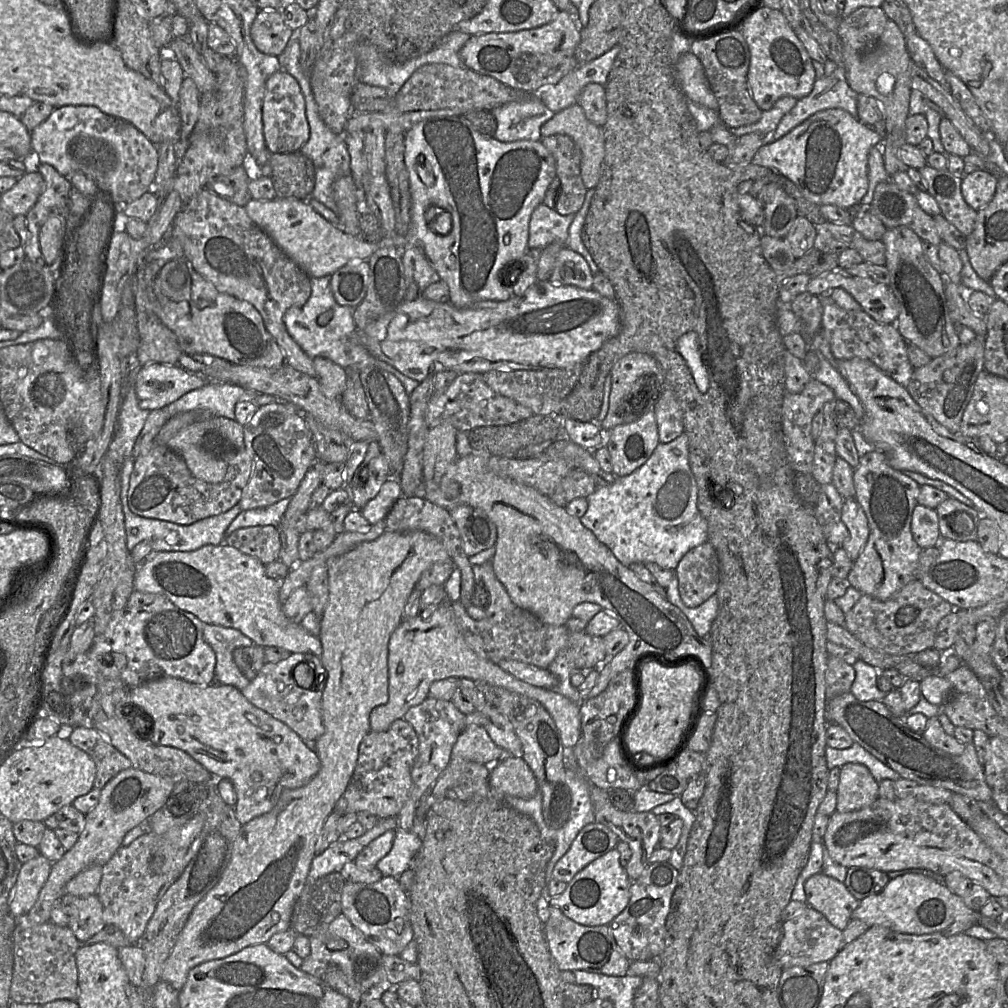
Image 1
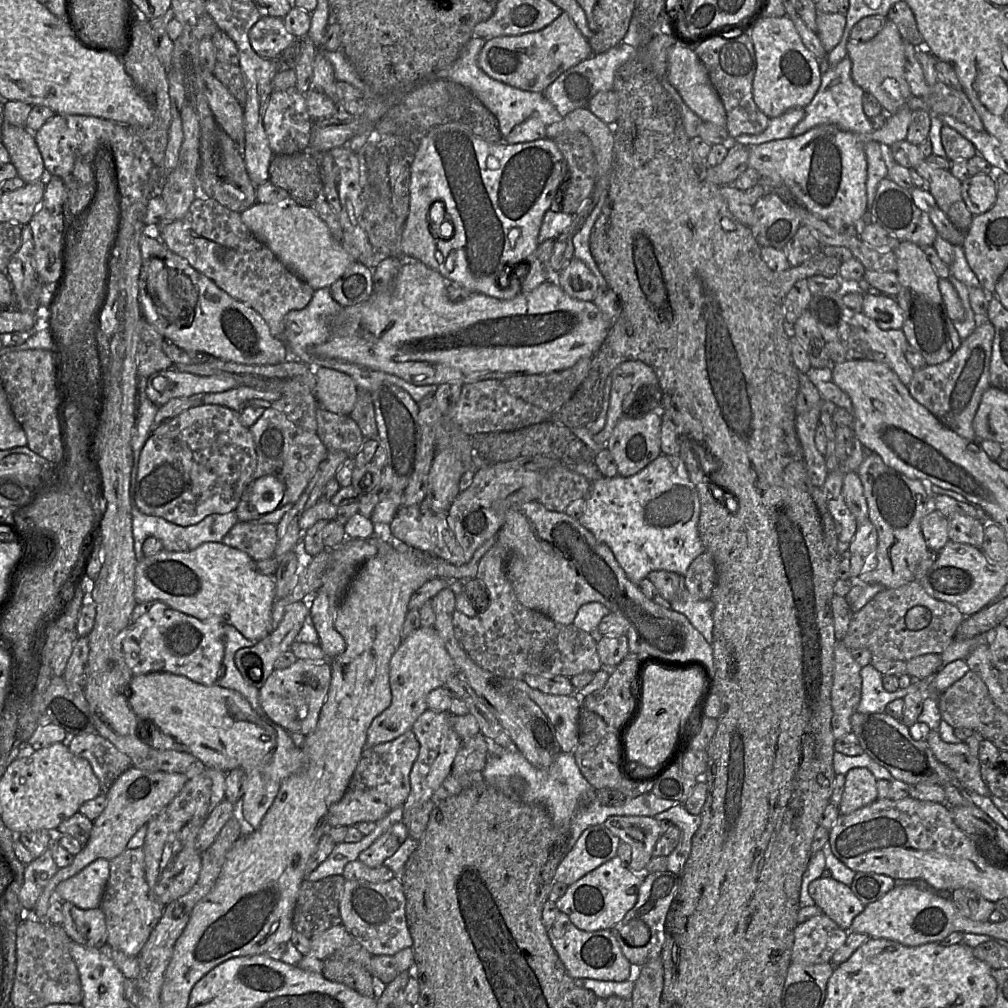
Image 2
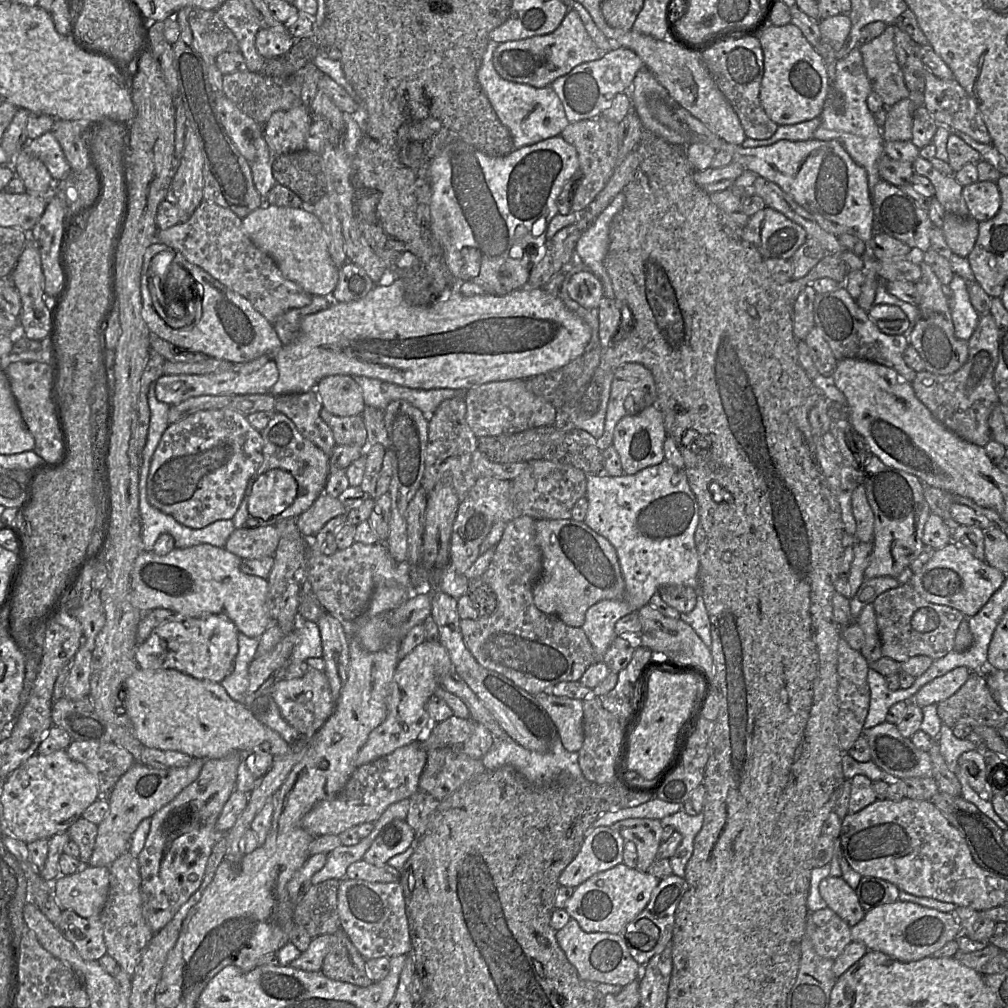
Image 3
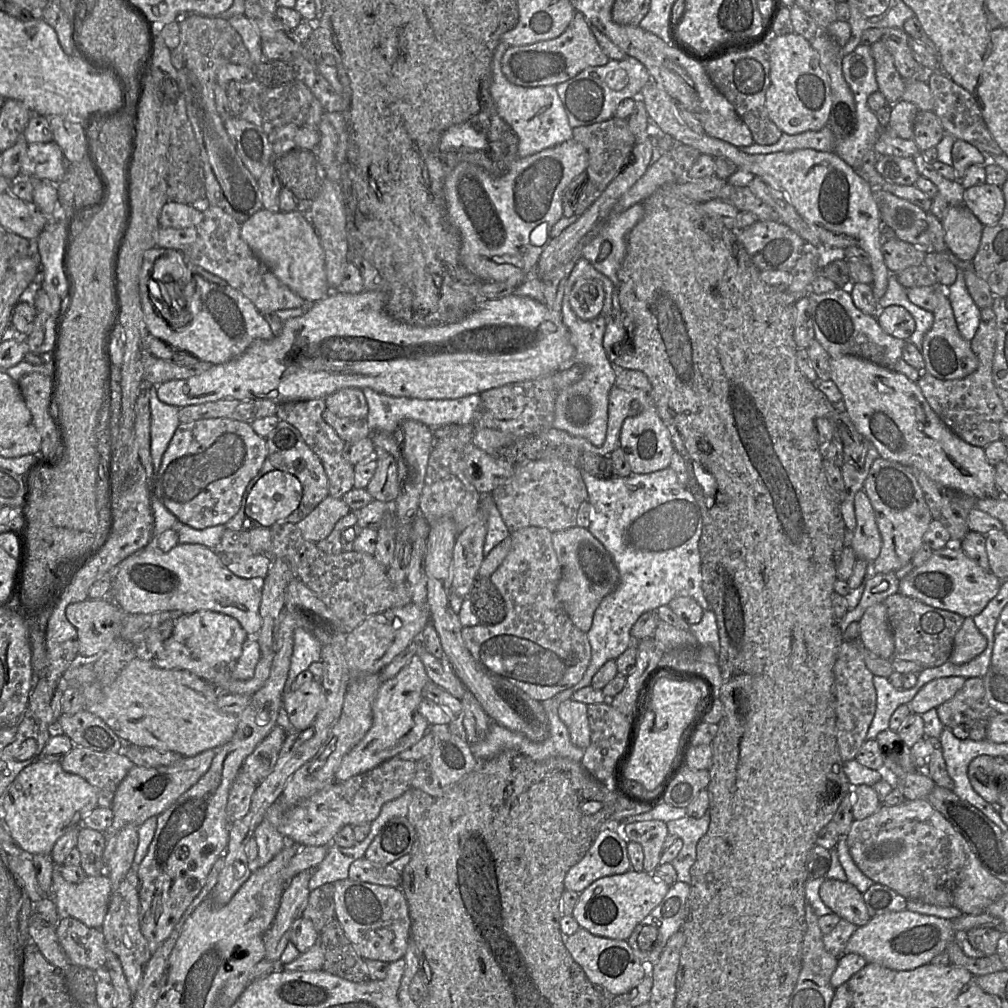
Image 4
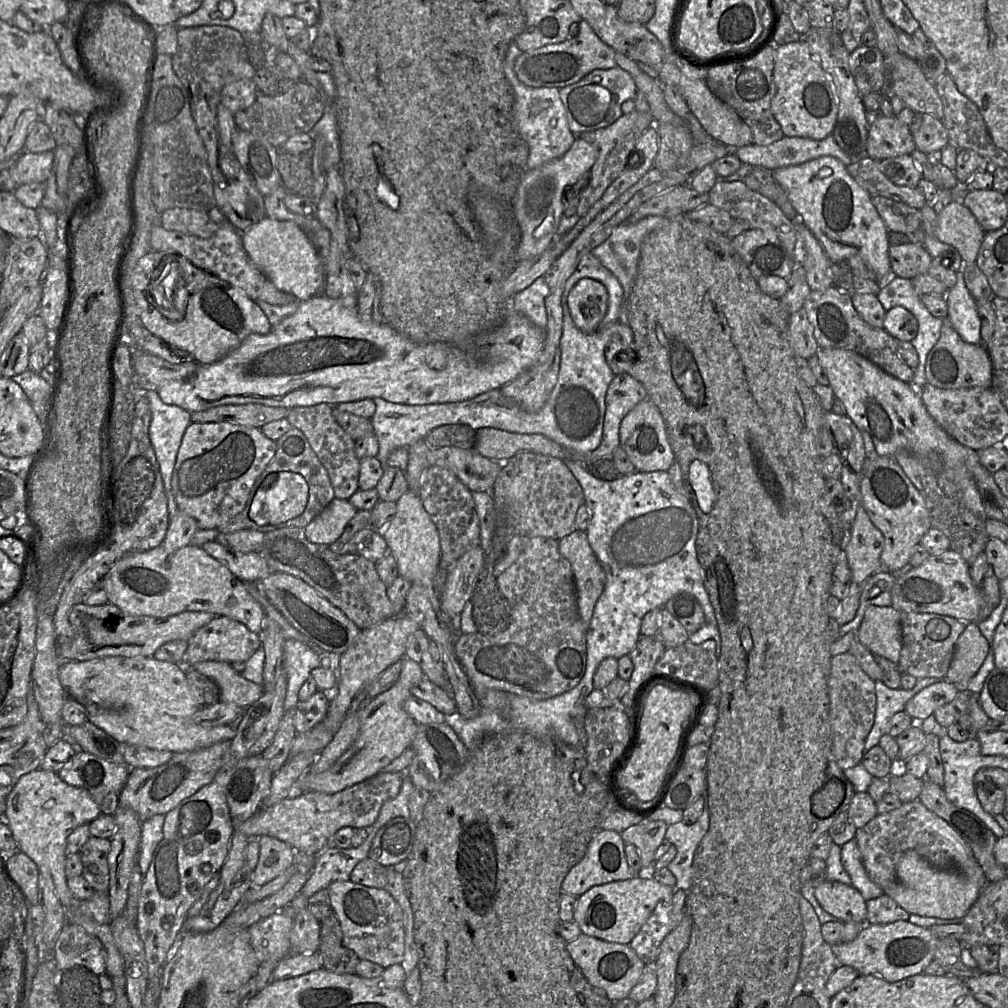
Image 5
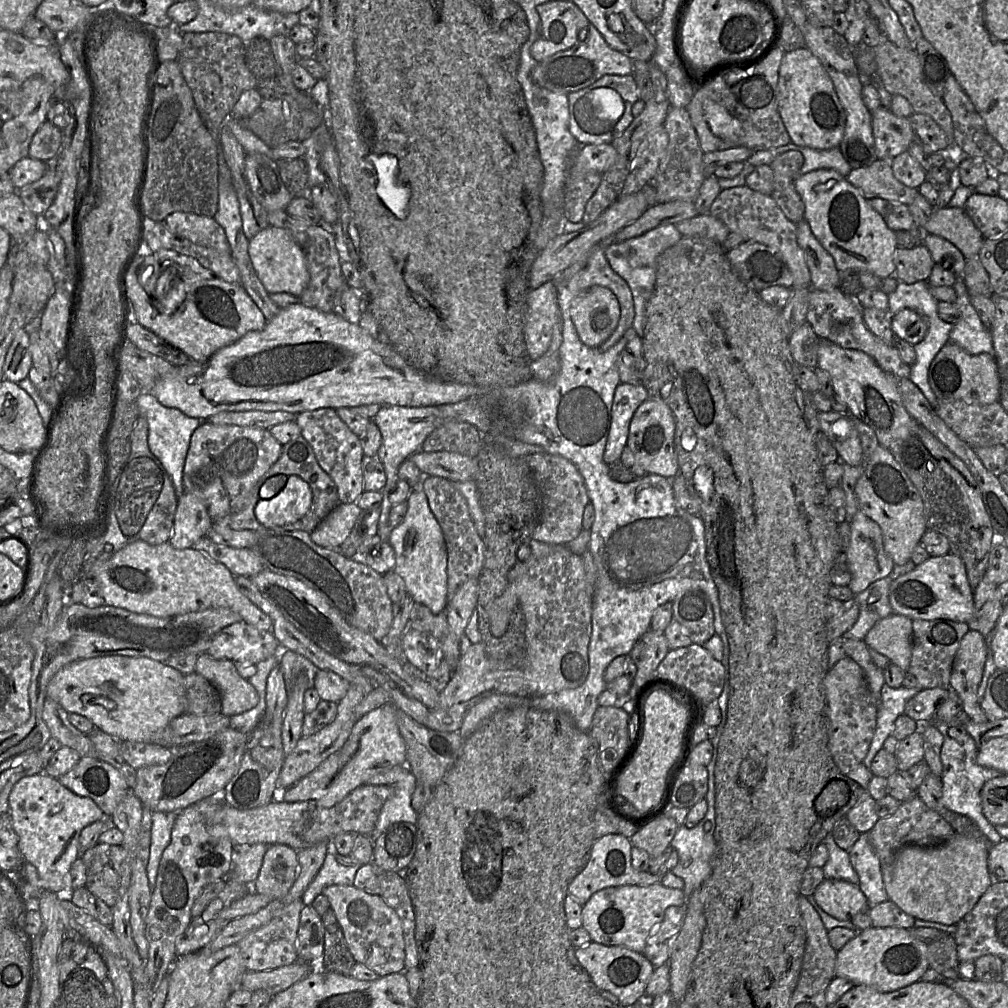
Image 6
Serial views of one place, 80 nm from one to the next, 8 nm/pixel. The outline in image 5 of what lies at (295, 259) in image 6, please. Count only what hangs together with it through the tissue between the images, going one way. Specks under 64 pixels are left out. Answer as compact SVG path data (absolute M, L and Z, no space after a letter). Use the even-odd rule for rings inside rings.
M266 216L242 233L245 251L252 263L281 291L305 301L324 293L325 266L306 234L293 221Z

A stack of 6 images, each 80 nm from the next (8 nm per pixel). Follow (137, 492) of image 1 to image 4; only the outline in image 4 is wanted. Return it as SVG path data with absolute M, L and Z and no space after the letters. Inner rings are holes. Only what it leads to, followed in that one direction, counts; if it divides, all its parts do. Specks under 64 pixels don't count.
M229 418L180 423L163 454L159 470L153 474L152 494L179 521L197 530L225 525L239 511L246 487L259 473L267 453L265 438L259 436L249 423Z

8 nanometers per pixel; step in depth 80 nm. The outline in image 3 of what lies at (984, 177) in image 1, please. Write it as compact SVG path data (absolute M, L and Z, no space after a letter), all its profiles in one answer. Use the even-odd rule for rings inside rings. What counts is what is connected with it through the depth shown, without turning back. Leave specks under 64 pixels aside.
M977 181L963 187L962 195L970 216L978 222L993 218L1001 206L1001 194L996 182Z

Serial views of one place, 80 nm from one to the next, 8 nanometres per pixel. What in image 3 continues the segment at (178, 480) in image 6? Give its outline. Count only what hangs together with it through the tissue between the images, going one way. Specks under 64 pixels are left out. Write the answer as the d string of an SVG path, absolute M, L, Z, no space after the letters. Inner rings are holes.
M152 383L148 391L148 405L150 409L150 422L148 437L145 447L141 454L141 463L139 468L139 492L146 493L146 481L149 474L150 462L159 441L167 427L168 411L170 405L160 402L155 395L155 383Z

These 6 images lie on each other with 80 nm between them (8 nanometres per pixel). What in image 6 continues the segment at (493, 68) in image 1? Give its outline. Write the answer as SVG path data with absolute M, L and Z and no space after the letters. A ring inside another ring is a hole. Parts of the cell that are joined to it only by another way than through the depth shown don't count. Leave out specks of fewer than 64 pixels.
M591 23L587 30L588 36L585 41L537 61L530 71L531 80L542 88L569 94L590 86L604 75L631 75L632 60L612 49Z

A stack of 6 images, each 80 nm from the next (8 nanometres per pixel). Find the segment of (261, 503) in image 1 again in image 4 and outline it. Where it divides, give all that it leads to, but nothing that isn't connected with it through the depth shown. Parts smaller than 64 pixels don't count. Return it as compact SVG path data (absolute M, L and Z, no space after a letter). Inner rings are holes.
M280 420L276 427L267 435L267 437L265 437L265 440L268 449L267 457L259 473L248 483L242 497L241 507L239 511L232 519L230 519L225 524L226 529L228 530L250 530L254 528L271 528L262 526L259 522L252 520L250 517L246 515L246 501L248 499L248 495L252 487L257 482L257 480L261 476L272 470L281 470L293 474L299 479L303 488L301 502L297 509L288 517L277 521L276 524L298 524L311 511L313 511L321 501L323 501L327 496L329 496L329 478L326 474L326 471L320 458L308 446L308 444L301 436L300 432L293 425L284 420Z

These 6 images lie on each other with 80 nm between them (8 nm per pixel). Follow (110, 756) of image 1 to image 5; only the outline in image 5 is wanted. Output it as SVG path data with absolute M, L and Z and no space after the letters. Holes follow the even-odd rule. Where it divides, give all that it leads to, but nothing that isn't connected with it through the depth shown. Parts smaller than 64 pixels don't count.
M76 748L75 754L65 763L58 775L67 784L86 789L103 814L113 815L119 806L119 794L129 773L130 767L127 764L116 764Z

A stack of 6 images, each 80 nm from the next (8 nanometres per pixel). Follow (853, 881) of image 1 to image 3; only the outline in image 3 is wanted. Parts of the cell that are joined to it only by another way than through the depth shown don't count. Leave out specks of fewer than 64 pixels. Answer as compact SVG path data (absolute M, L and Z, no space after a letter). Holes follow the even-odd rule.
M862 876L855 891L866 911L900 899L900 890L896 885L877 877Z

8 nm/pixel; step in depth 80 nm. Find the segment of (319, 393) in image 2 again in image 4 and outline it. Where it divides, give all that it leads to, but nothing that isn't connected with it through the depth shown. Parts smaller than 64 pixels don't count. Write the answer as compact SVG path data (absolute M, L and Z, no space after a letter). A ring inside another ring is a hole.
M342 388L324 398L326 409L339 417L366 418L368 404L361 389Z

